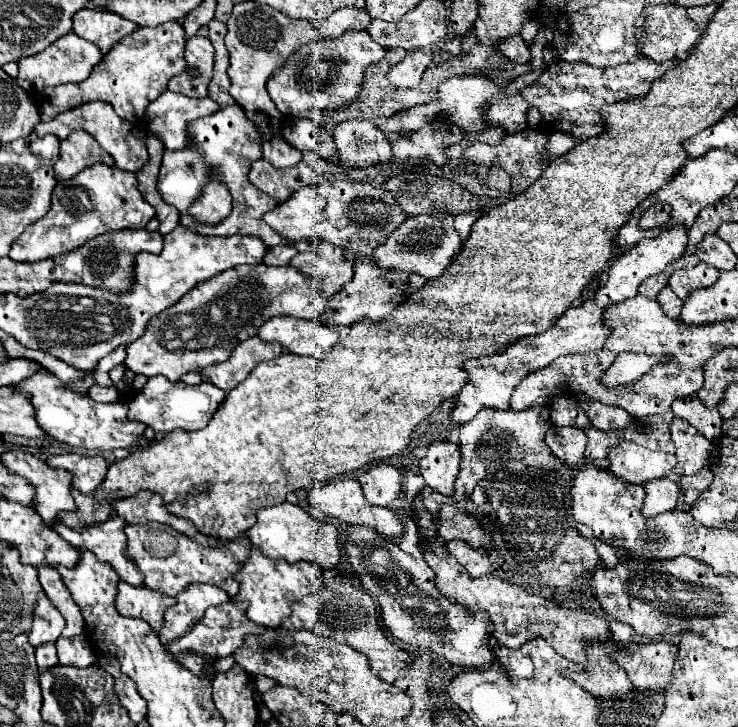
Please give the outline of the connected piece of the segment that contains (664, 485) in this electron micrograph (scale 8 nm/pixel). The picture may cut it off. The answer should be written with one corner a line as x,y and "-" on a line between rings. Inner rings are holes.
667,477
647,481
643,487
645,487
645,501
641,507
643,517
655,517
659,513
671,511
679,499
679,493
681,493
677,483

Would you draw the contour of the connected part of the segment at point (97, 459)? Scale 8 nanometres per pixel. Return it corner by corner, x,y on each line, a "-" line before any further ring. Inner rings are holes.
79,453
55,455
47,459
47,465
71,471
73,487
83,495
93,493
93,489
101,485
101,479
105,479
105,473
107,473
107,461
101,455
95,455
95,457
87,457

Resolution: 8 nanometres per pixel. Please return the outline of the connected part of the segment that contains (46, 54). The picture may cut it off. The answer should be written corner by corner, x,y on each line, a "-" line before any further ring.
67,33
65,37
59,37
57,41
53,41
53,45
49,45
41,53
37,53
33,57
23,57
19,61
17,85
21,85
21,89
25,89
27,93
39,93
45,87
53,87
53,85
81,83
89,77
89,73
101,61
101,57
103,57
103,53
97,45
77,37
75,33

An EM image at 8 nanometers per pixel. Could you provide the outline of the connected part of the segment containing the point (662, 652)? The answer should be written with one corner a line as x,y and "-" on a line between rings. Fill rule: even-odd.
667,641
639,643
633,651
621,649
613,653
613,661
625,669
625,677
641,689
641,693
661,693
657,683
670,683
673,679
673,663
677,659
677,647

